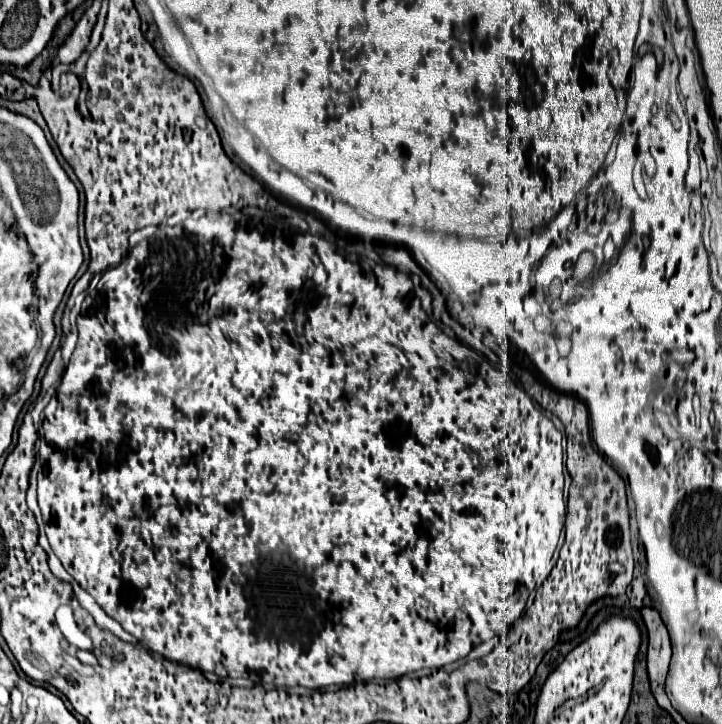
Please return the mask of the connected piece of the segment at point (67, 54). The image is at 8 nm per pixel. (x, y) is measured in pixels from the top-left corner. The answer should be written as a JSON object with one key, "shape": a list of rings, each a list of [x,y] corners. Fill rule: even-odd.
{"shape":[[[75,25],[75,29],[71,31],[71,35],[63,41],[63,45],[59,47],[59,55],[57,55],[57,63],[65,63],[65,65],[71,65],[73,61],[77,61],[81,55],[83,55],[83,51],[87,49],[87,37],[91,37],[91,35],[87,35],[87,33],[91,33],[93,29],[85,29],[83,25]],[[77,35],[81,35],[81,37],[77,37]]]}

